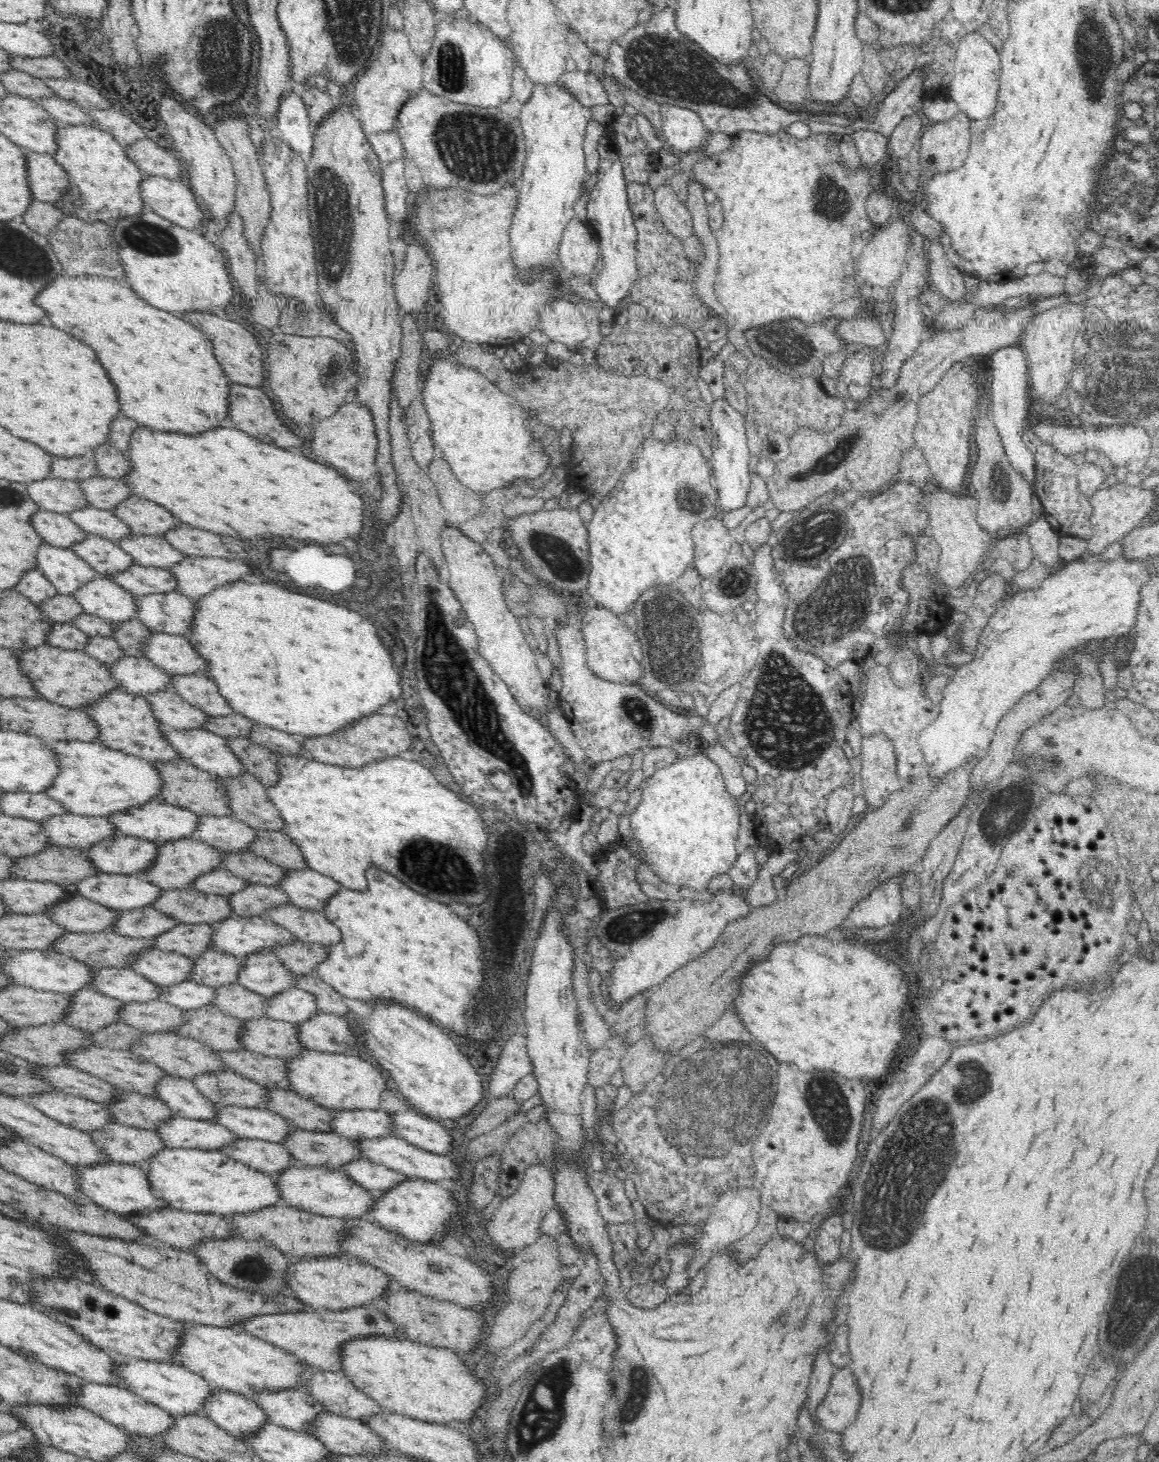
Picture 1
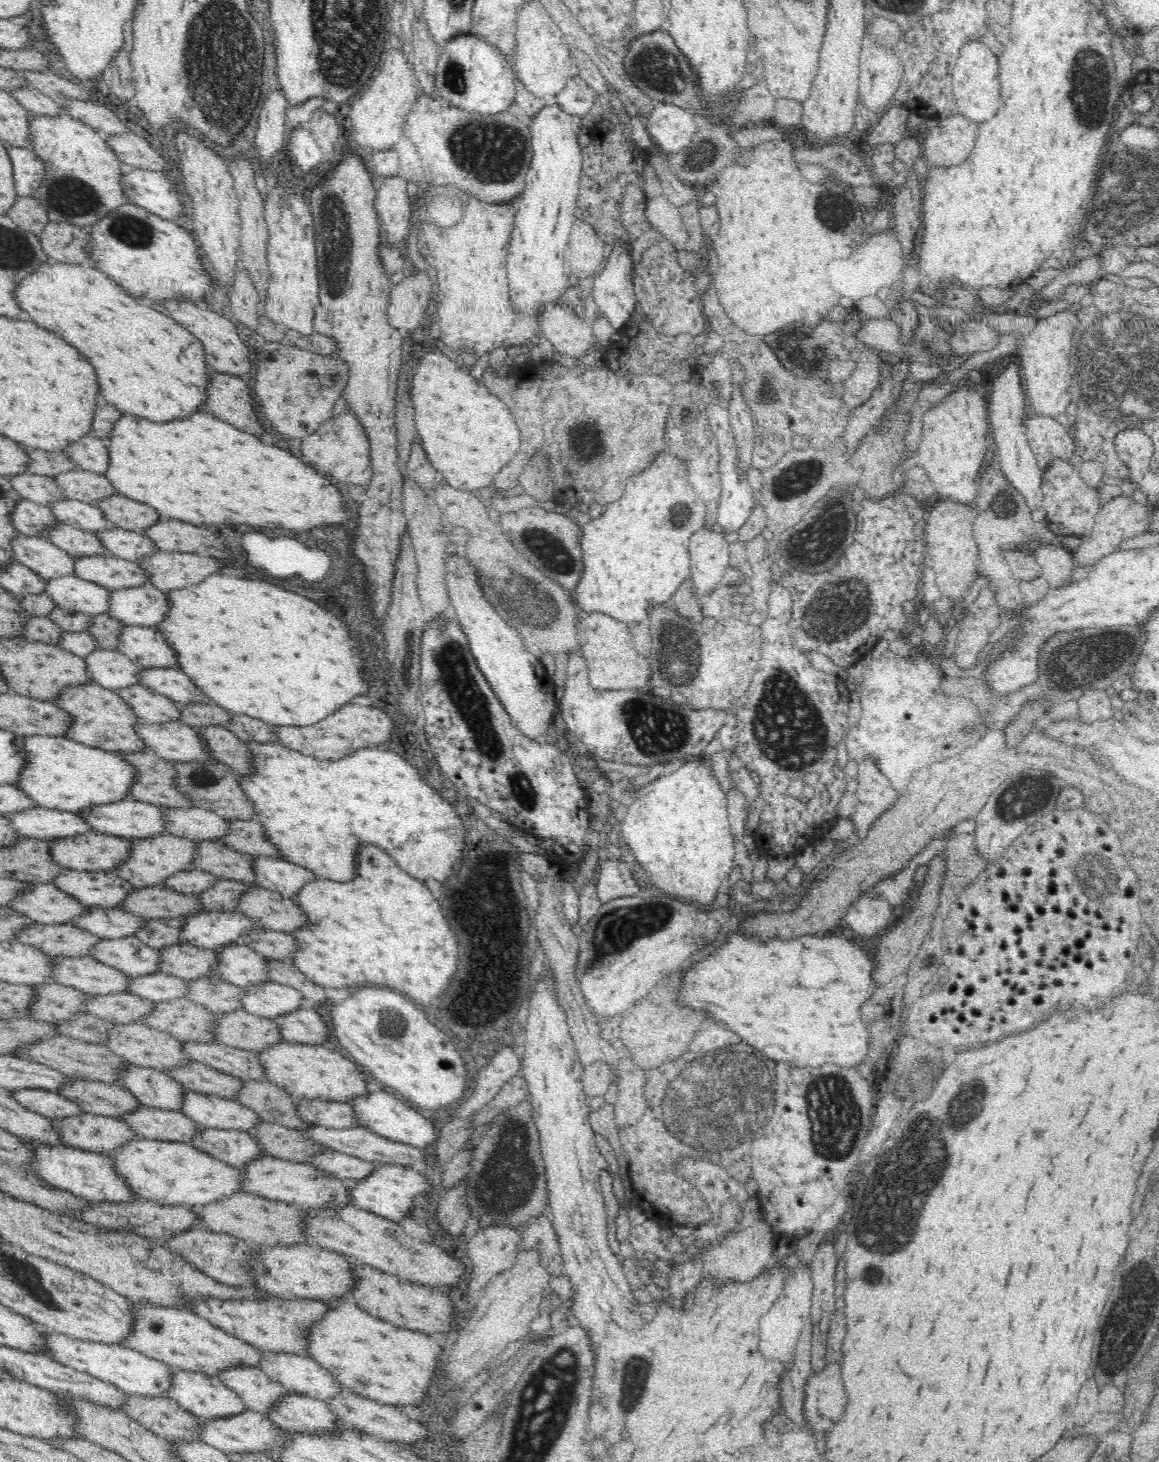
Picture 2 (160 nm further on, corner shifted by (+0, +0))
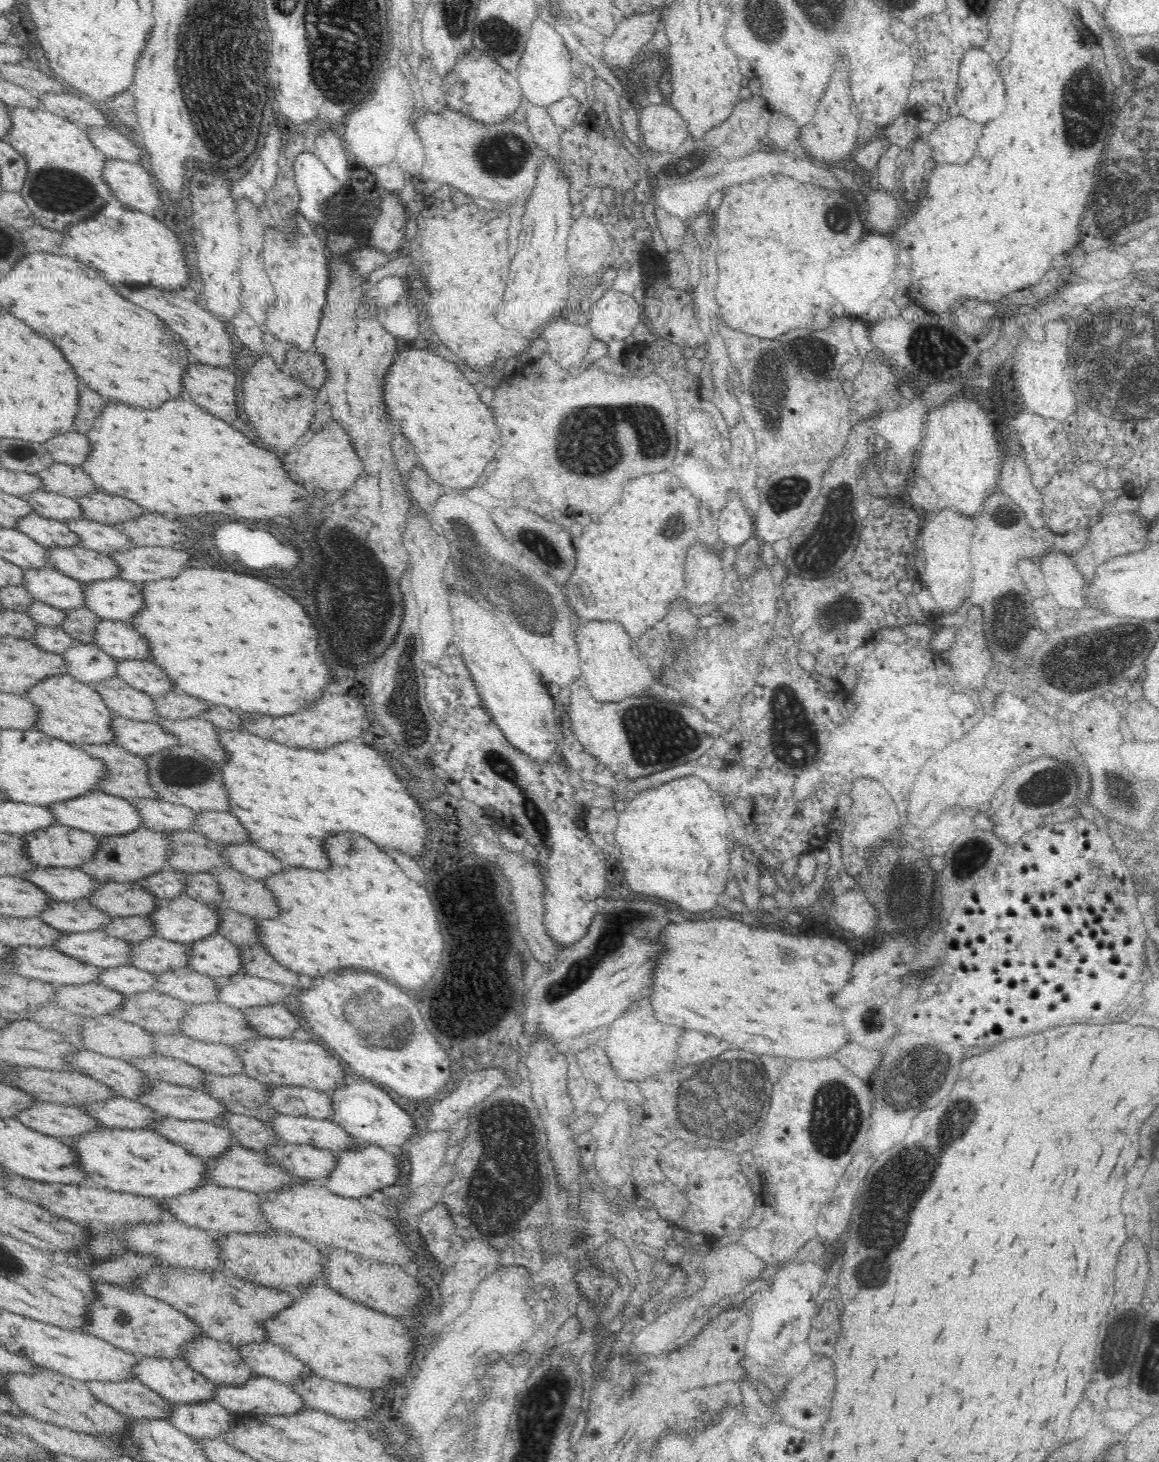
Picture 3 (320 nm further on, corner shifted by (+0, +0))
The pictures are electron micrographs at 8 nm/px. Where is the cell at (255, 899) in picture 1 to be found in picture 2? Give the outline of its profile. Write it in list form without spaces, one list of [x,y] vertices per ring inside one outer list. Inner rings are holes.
[[[218,879],[204,893],[196,894],[202,909],[208,911],[237,911],[237,900],[242,892],[240,882]]]

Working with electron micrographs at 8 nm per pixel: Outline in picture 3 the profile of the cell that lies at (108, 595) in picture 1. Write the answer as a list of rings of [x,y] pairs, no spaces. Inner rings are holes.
[[[54,566],[25,570],[25,584],[33,600],[54,608],[72,609],[90,604],[87,588]]]

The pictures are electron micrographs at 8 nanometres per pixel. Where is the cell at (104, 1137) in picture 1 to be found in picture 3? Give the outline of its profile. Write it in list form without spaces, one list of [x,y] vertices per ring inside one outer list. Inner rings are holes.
[[[35,1101],[28,1108],[18,1110],[15,1118],[27,1127],[63,1141],[104,1127],[81,1106],[73,1107],[52,1101]]]

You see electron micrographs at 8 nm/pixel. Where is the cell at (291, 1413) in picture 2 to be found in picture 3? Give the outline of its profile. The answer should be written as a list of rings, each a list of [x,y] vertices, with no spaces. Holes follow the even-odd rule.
[[[254,1372],[242,1385],[216,1385],[213,1400],[223,1408],[240,1416],[264,1416],[264,1415],[296,1415],[305,1408],[304,1401],[290,1384],[278,1380],[256,1375]]]

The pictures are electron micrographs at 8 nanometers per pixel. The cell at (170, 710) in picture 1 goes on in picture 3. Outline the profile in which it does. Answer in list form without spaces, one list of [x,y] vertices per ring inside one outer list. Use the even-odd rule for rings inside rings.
[[[120,677],[106,678],[89,684],[100,694],[104,705],[112,711],[117,720],[124,717],[140,722],[152,722],[154,716],[160,715],[154,707],[151,695],[132,688]]]

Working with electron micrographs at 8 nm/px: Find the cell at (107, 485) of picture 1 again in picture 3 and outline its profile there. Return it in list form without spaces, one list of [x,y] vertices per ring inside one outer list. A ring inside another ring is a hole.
[[[53,464],[39,471],[41,490],[66,497],[80,497],[99,490],[82,466]]]

